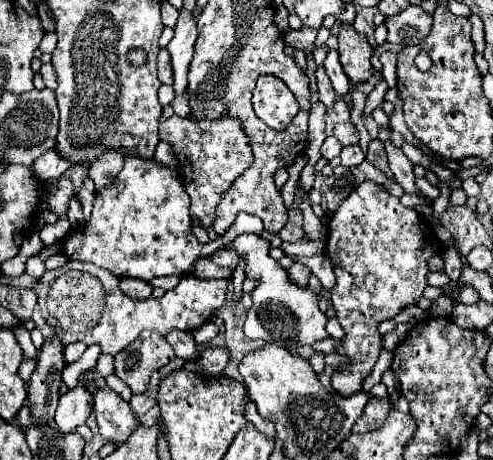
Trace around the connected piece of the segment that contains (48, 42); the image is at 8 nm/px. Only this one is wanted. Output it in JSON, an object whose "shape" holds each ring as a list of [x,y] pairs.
{"shape":[[[46,32],[41,43],[39,49],[42,53],[52,54],[57,46],[58,38],[55,32]]]}

